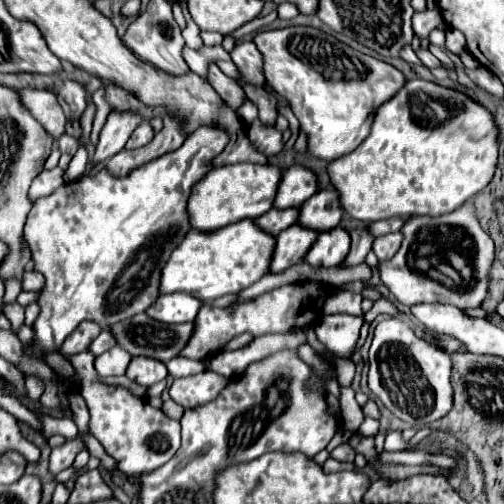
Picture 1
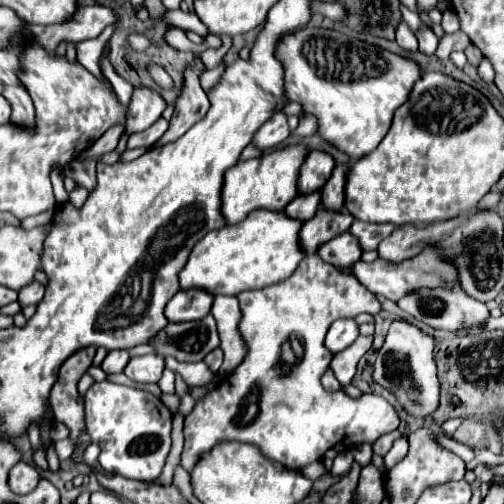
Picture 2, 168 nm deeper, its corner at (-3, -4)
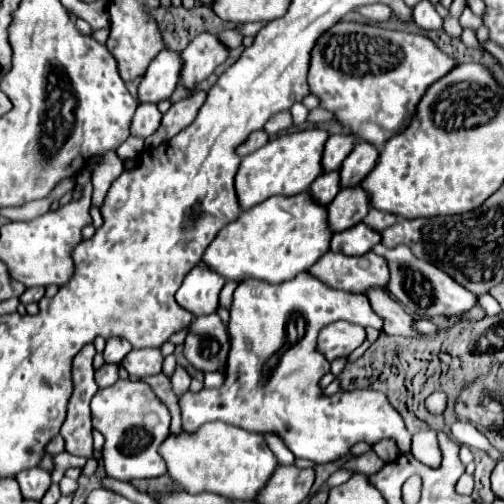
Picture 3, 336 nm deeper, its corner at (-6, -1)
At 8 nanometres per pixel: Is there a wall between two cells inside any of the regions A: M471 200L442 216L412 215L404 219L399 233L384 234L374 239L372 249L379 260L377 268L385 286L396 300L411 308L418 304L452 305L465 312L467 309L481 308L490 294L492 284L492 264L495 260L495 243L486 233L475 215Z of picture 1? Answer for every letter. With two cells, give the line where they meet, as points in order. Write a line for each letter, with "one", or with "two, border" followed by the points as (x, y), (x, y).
A: two, border (398, 233), (402, 236), (399, 247), (391, 258), (383, 259), (379, 262)

